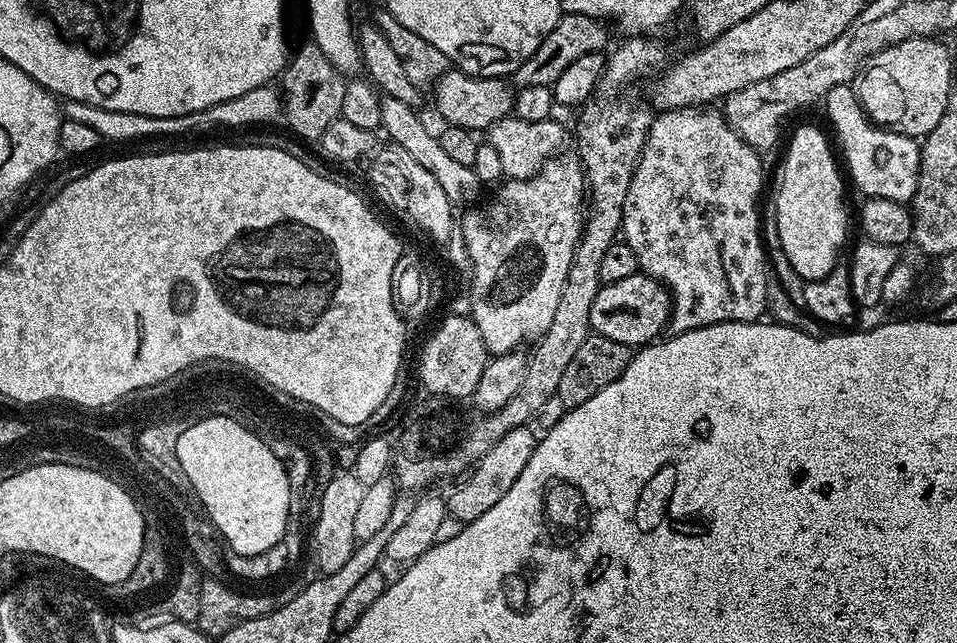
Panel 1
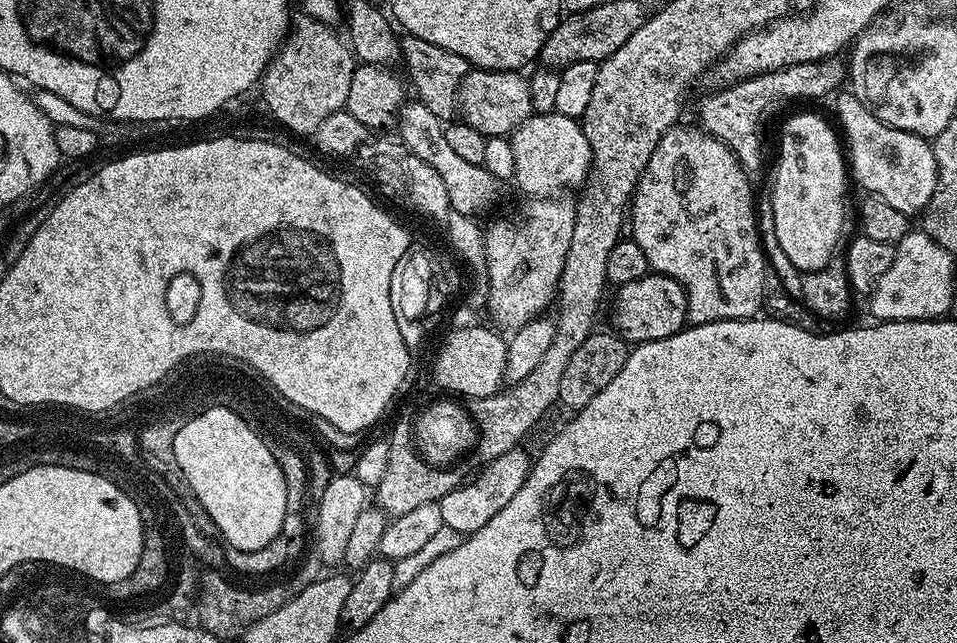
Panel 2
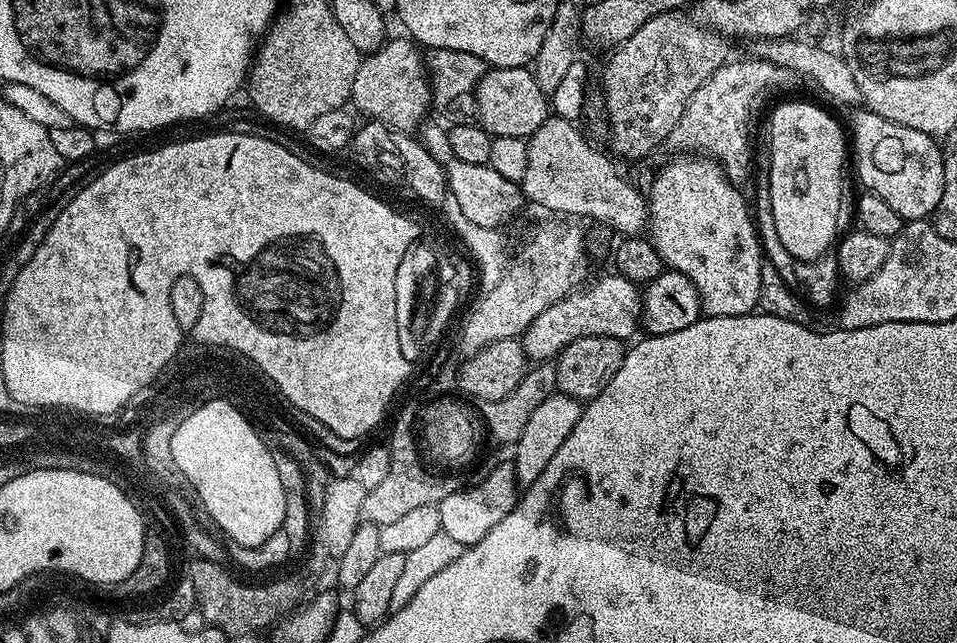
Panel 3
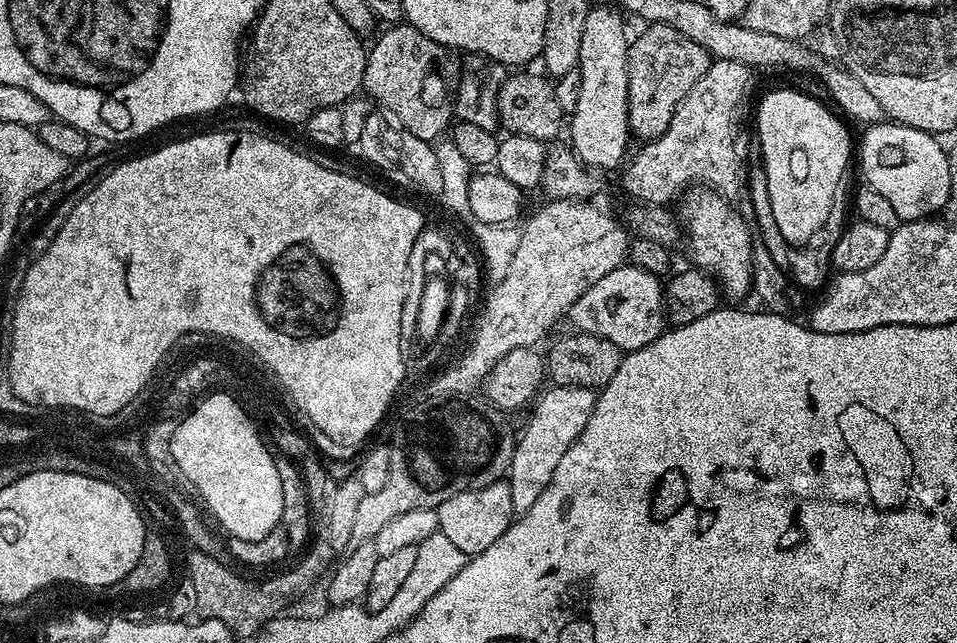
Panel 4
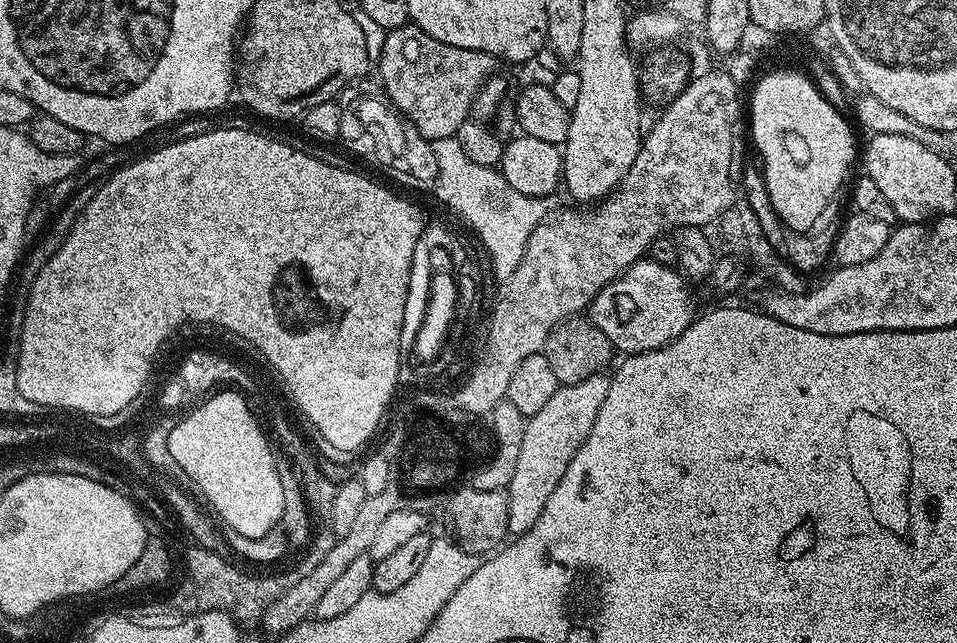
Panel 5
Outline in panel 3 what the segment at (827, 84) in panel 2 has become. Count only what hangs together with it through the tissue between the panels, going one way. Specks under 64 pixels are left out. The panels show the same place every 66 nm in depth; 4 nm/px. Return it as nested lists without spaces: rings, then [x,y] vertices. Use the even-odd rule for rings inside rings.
[[[755,58],[747,59],[733,59],[714,70],[714,74],[710,74],[710,78],[706,78],[706,82],[702,82],[694,94],[690,94],[690,102],[686,102],[686,110],[682,110],[678,126],[674,126],[667,138],[667,143],[673,144],[681,153],[699,154],[715,160],[728,176],[728,181],[737,186],[749,183],[754,155],[752,135],[759,124],[761,127],[766,109],[780,98],[775,96],[794,91],[798,82],[797,72],[786,66],[774,66],[774,62]]]

